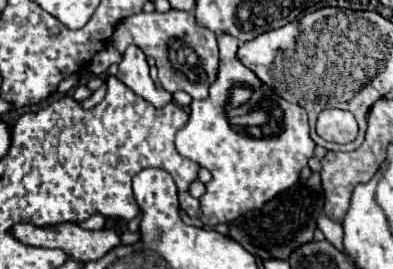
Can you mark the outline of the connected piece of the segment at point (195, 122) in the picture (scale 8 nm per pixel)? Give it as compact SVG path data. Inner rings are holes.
M217 36L217 44L219 44L219 70L217 70L217 80L209 86L209 96L205 100L193 100L191 102L191 112L189 112L189 122L177 132L177 140L175 140L175 146L179 150L181 156L185 158L191 158L195 162L199 162L201 166L205 166L211 174L213 174L213 180L207 184L207 192L205 196L199 198L201 202L201 210L203 210L203 216L201 216L201 222L205 226L217 226L217 224L223 224L223 222L233 222L237 216L243 216L245 212L251 212L251 210L257 210L261 208L265 202L273 200L273 196L281 194L285 188L291 188L297 180L299 180L299 172L307 166L307 160L313 156L313 150L315 150L315 144L309 136L309 124L307 124L307 116L305 116L305 110L299 106L299 104L291 104L287 100L281 100L279 96L275 96L271 92L271 88L267 88L265 84L261 84L261 80L247 68L243 66L239 60L237 60L237 48L239 48L239 40L235 36ZM235 86L251 86L251 88L259 88L265 92L267 98L275 100L283 112L283 120L281 120L281 126L279 126L279 134L277 136L261 136L261 138L255 138L255 136L249 136L249 134L241 134L237 132L229 120L227 120L227 114L225 114L225 104L229 100L229 92L231 88Z

